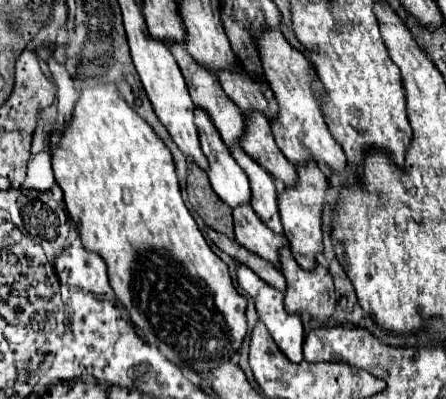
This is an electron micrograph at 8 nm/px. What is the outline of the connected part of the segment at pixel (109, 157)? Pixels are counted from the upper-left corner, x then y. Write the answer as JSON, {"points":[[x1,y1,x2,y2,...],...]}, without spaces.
{"points":[[100,83,100,87,88,87,86,91,80,91,80,97,76,101,76,107,74,107,70,121,64,123,64,129,58,133,58,141,52,143,52,169,56,175,56,183,64,191,66,209,68,209,72,221,76,223,76,227,80,231,84,247,98,251,98,255,104,259,104,263,108,267,108,279,110,279,110,285,116,293,116,299,128,309,130,319,140,329,140,333,146,337,146,341,156,345,174,365,188,367,198,375,206,375,212,367,218,367,220,363,230,361,230,355,240,349,242,339,246,335,246,315,244,315,246,299,234,289,234,283,230,279,226,263,208,247,208,243,202,237,194,217,186,209,182,195,180,195,178,177,176,177,174,161,172,161,168,147,158,139,158,135,152,131,152,127,144,119,140,119,140,115,136,115,136,111,132,111,132,107,128,107,128,103,124,103,118,87,112,87,108,83]]}

